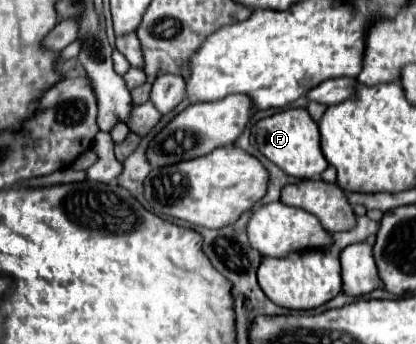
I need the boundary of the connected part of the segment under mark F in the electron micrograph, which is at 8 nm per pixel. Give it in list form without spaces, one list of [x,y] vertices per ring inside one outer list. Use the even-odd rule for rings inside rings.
[[[285,109],[271,117],[265,117],[257,121],[251,127],[251,143],[257,147],[269,161],[273,161],[279,169],[283,169],[291,177],[299,179],[311,179],[315,175],[321,175],[327,169],[327,159],[321,153],[319,147],[319,127],[307,113],[307,109]]]

